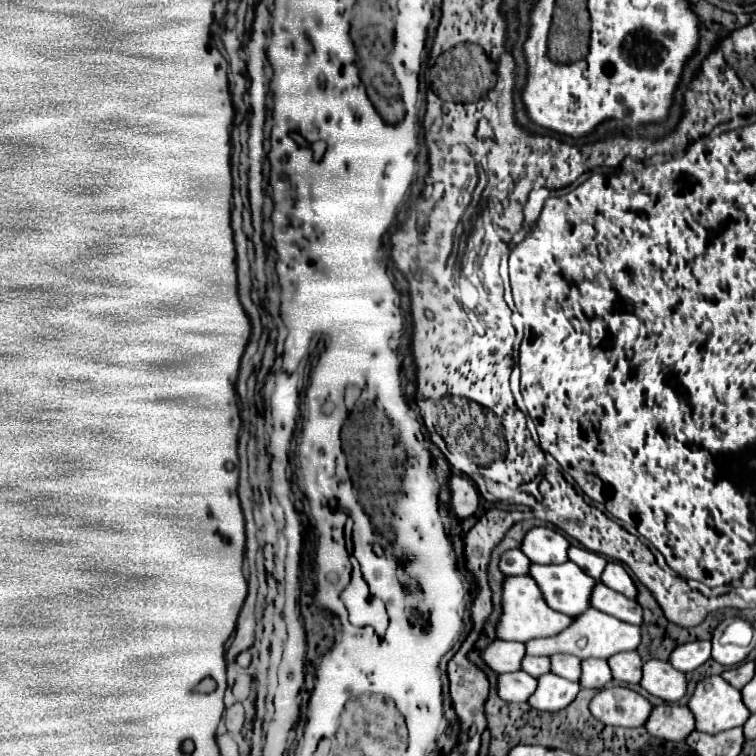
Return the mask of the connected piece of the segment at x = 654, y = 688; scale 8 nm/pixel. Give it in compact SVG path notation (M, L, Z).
M648 660L644 662L642 686L652 694L662 698L664 702L678 702L686 696L686 676L672 668L670 662Z

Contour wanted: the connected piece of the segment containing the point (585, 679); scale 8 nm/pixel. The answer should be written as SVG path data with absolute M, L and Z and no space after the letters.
M588 658L582 662L582 678L580 678L580 686L584 688L604 688L612 682L612 672L606 660L600 658Z

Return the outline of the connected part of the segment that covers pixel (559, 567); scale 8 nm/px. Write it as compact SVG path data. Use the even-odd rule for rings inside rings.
M574 562L564 564L532 564L530 576L540 586L544 600L550 608L568 616L580 616L590 608L592 588L596 580L588 576Z

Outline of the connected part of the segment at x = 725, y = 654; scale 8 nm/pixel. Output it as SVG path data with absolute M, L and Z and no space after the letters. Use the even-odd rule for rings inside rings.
M720 628L714 630L714 638L712 638L712 658L716 662L724 664L724 666L736 666L736 664L740 664L750 654L750 650L754 648L754 642L750 646L742 648L742 646L722 646L718 640L720 640Z

